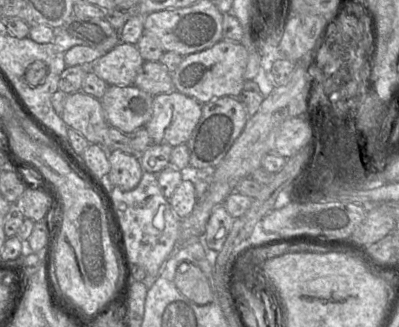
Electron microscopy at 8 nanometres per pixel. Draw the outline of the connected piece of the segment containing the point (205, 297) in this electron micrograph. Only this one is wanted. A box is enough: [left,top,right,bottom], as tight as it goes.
[174,261,213,306]

